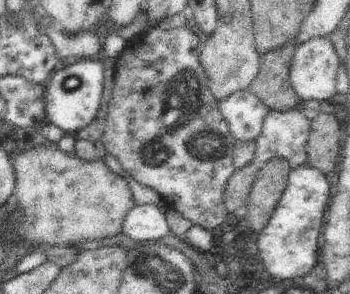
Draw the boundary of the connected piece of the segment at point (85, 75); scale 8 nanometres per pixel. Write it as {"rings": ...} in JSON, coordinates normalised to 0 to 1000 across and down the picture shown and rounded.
{"rings":[[[237,201],[191,228],[174,218],[129,299],[129,415],[166,429],[189,452],[217,456],[243,439],[286,374],[297,255],[300,218],[291,201]]]}

